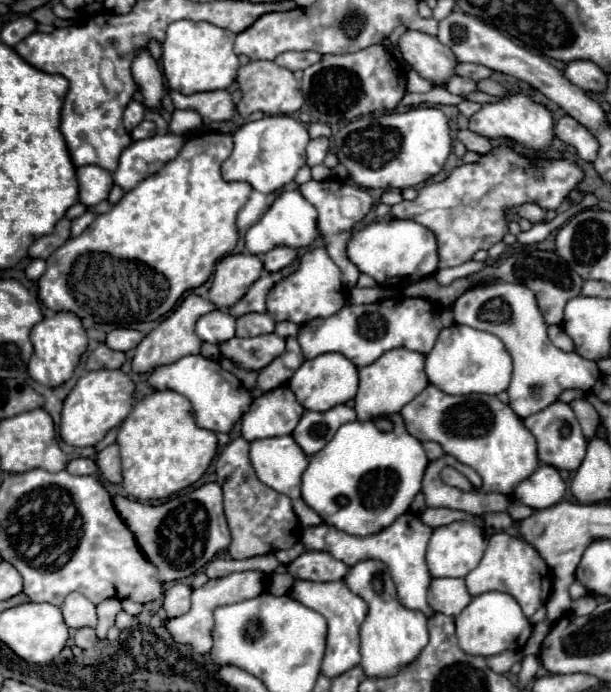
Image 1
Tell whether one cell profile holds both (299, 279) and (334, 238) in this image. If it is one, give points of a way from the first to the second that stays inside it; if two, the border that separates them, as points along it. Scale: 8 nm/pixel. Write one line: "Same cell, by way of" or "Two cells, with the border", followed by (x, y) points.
Two cells, with the border (325, 248), (329, 257), (337, 263), (338, 268), (341, 270), (341, 281), (345, 283), (347, 290)

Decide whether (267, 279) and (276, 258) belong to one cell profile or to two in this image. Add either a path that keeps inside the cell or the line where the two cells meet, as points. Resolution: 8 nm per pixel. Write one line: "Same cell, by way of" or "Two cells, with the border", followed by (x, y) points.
Two cells, with the border (264, 270), (271, 273), (279, 272), (280, 270), (283, 270), (284, 268), (287, 268), (288, 266), (291, 266), (293, 263), (296, 262)

